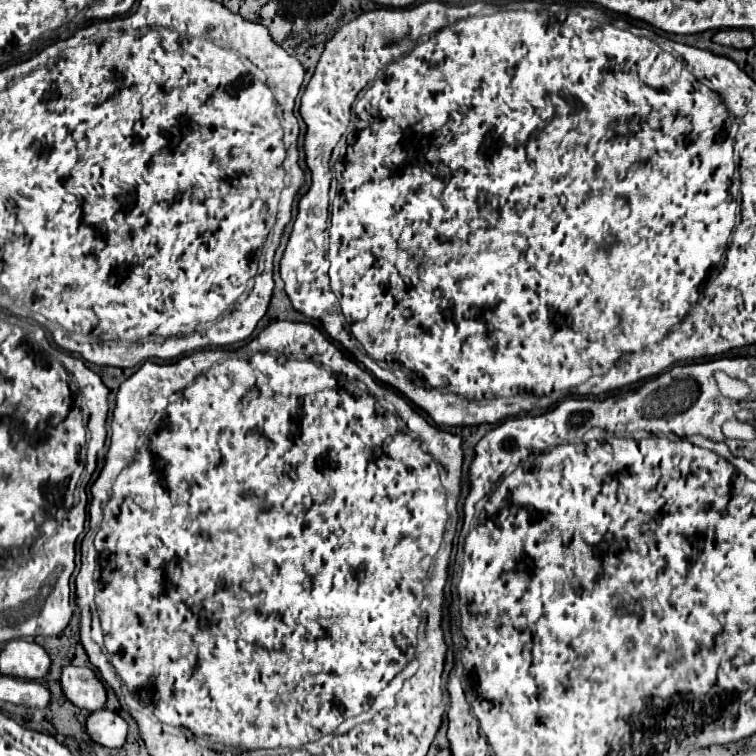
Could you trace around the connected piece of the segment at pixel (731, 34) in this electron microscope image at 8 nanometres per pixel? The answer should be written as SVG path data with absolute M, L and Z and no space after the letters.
M720 29L712 41L736 49L750 49L754 45L754 36L749 29Z

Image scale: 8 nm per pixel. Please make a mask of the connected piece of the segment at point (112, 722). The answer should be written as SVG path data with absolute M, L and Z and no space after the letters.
M98 709L94 711L88 721L86 721L88 733L92 737L92 741L104 745L104 747L112 747L112 749L120 749L126 743L128 737L128 723L124 717L120 717L118 713L112 713L108 709Z

